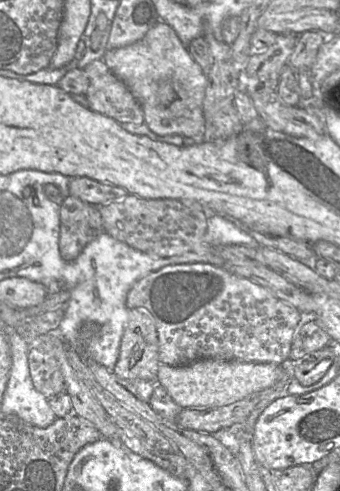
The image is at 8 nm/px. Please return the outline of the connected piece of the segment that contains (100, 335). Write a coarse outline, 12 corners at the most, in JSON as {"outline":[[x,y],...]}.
{"outline":[[96,233],[60,280],[70,291],[58,333],[113,371],[127,294],[151,272],[225,261],[159,257]]}

